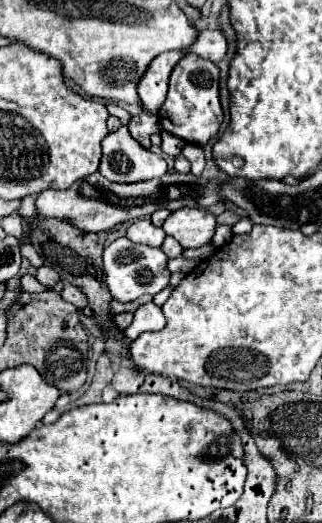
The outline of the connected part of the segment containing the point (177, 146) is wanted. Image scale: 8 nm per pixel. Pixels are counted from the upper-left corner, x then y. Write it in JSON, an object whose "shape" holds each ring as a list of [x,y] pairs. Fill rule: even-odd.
{"shape":[[[165,130],[161,132],[161,138],[163,138],[161,148],[163,148],[163,152],[165,152],[167,156],[177,156],[177,154],[181,152],[181,148],[185,146],[185,140],[181,140],[181,138],[165,132]]]}

